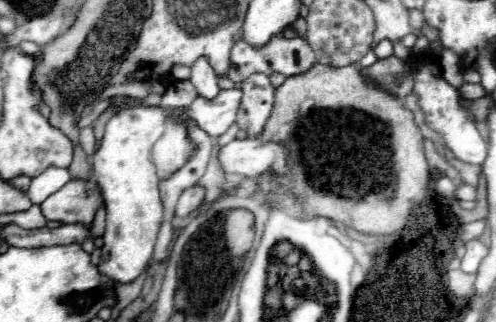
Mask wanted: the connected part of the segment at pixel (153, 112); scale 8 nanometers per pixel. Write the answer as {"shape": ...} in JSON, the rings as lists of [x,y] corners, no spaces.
{"shape":[[[240,89],[220,91],[214,99],[196,97],[190,107],[128,107],[118,111],[104,129],[100,147],[92,153],[92,171],[106,203],[106,231],[98,269],[116,283],[134,281],[152,261],[156,235],[164,207],[158,185],[194,155],[196,145],[188,135],[188,123],[196,123],[212,137],[220,137],[234,121],[240,107]]]}

